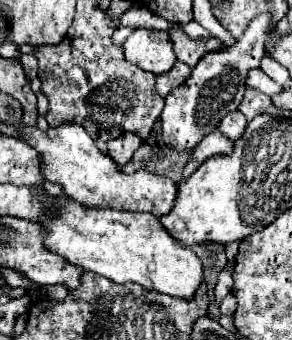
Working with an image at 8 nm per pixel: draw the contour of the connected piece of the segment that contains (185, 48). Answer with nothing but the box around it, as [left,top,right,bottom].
[168,27,222,67]

